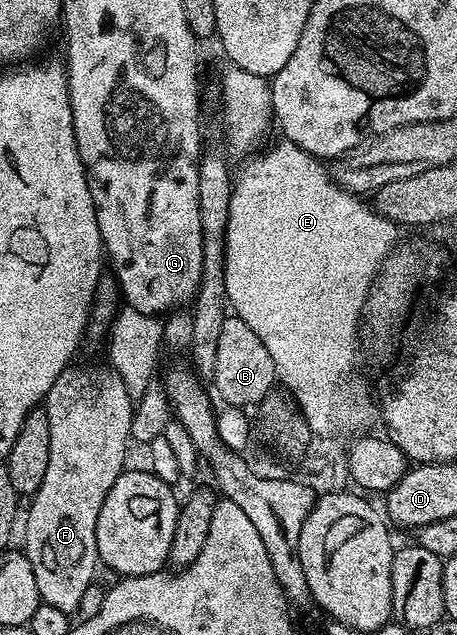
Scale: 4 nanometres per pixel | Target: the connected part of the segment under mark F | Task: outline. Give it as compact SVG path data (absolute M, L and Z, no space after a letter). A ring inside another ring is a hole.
M75 363L73 366L66 368L60 374L60 378L56 378L56 382L52 382L52 390L48 390L46 399L44 401L44 407L46 413L48 414L48 434L50 435L50 445L48 446L48 471L44 473L44 482L40 482L40 490L36 490L32 499L29 501L30 509L25 509L24 512L24 524L26 520L26 545L24 545L24 551L28 562L32 562L32 574L36 574L36 586L38 587L38 595L40 597L41 603L47 604L48 606L56 606L56 610L64 610L67 614L77 613L78 607L80 606L80 598L84 595L84 590L88 590L90 584L95 583L96 576L94 576L94 567L99 567L100 561L98 559L98 551L96 550L96 518L100 514L100 506L104 506L104 498L108 498L108 490L112 490L112 482L116 482L116 478L123 470L127 467L126 464L126 447L132 444L130 427L132 426L135 401L131 400L128 396L128 392L125 389L124 383L120 380L120 375L118 375L112 367L104 366L101 368L98 364L78 364Z

